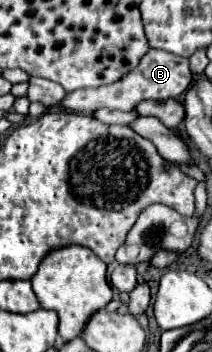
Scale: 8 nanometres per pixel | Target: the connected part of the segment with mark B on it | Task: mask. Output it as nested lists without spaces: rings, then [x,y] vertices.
[[[150,48],[148,54],[138,62],[138,66],[134,70],[130,70],[124,78],[120,78],[120,80],[116,80],[114,84],[108,84],[108,86],[82,88],[82,90],[70,92],[64,98],[62,106],[66,110],[84,112],[84,114],[92,114],[96,108],[112,108],[112,110],[130,112],[142,100],[166,100],[166,98],[179,97],[191,86],[193,80],[188,58],[180,58],[176,54]]]

